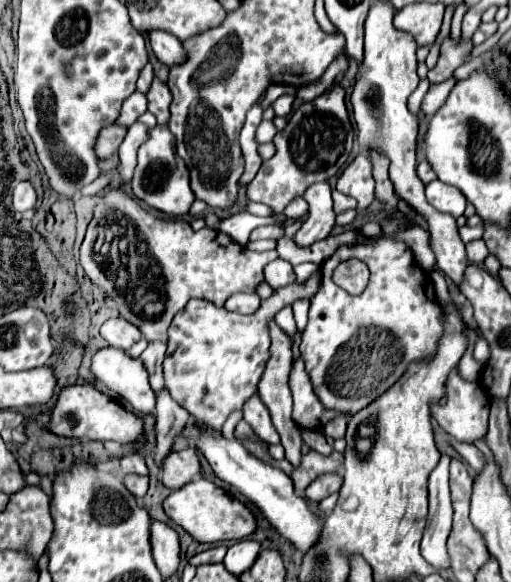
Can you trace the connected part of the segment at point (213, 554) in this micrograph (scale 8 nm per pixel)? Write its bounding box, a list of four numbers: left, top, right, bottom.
[188,547,226,565]

